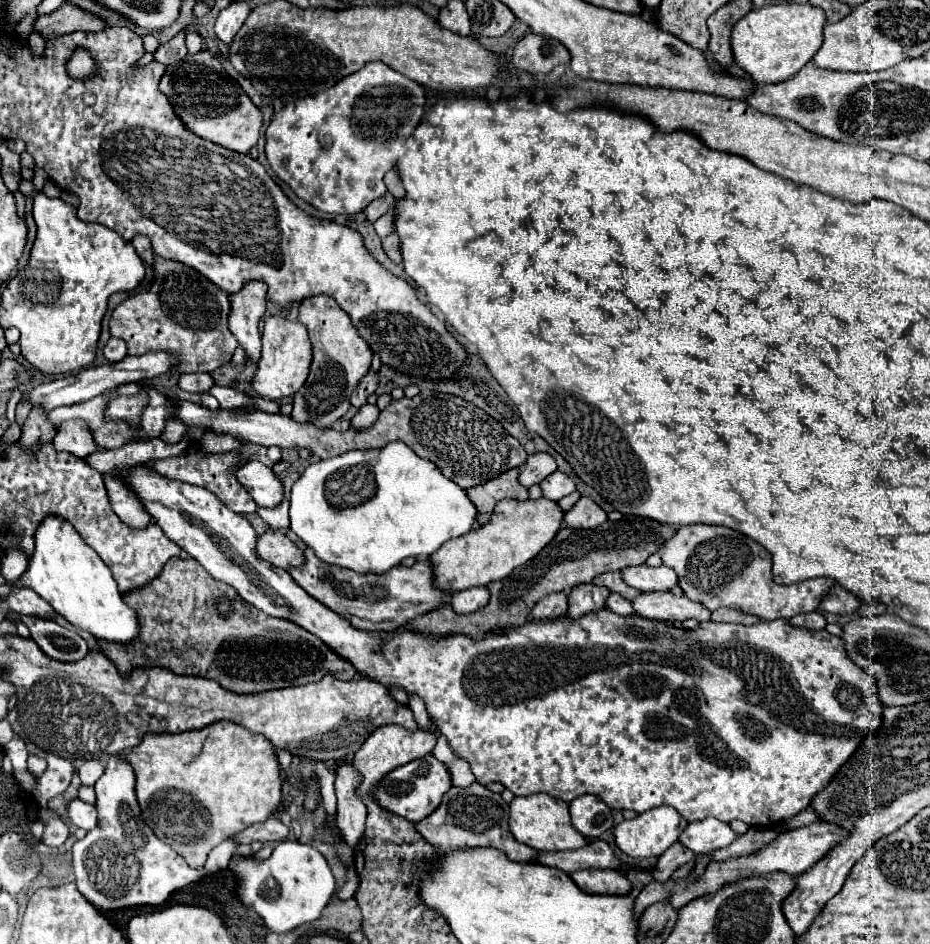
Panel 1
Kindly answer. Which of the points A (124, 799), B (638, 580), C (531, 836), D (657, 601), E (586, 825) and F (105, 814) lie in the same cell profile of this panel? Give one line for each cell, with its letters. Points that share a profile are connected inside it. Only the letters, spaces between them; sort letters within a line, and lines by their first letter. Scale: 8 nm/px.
A F
B
C
D
E

